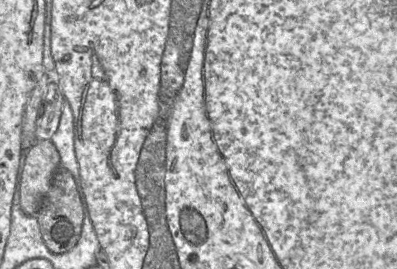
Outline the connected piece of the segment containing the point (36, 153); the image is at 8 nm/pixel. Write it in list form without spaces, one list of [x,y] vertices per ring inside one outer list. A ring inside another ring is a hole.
[[[51,140],[35,141],[29,150],[23,151],[26,152],[26,159],[20,181],[20,207],[24,214],[37,217],[40,204],[60,167],[60,155]]]

